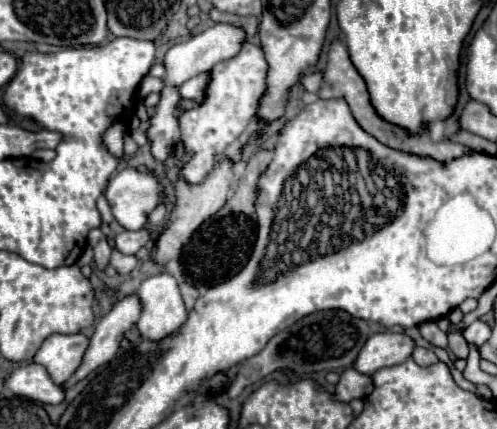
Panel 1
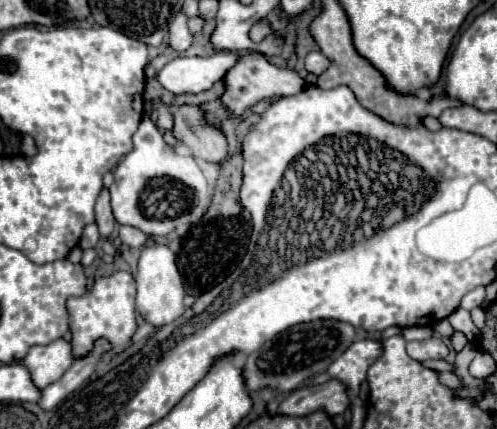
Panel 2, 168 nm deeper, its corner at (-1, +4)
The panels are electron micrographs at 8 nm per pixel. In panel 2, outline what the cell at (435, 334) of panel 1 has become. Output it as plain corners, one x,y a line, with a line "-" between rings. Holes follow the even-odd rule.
415,326
415,328
403,330
405,340
423,340
423,338
429,338
429,336
433,336
433,328
427,328
427,326

